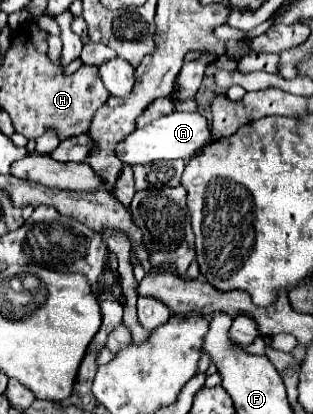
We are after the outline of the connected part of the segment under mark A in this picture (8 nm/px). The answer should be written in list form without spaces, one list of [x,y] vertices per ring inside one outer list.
[[[172,111],[170,115],[164,115],[162,119],[156,119],[154,123],[146,127],[138,127],[134,133],[130,133],[118,147],[116,155],[122,163],[138,165],[138,163],[150,163],[158,159],[190,159],[194,153],[202,151],[206,145],[216,143],[220,137],[214,135],[214,131],[208,125],[208,119],[202,113],[182,113]]]

